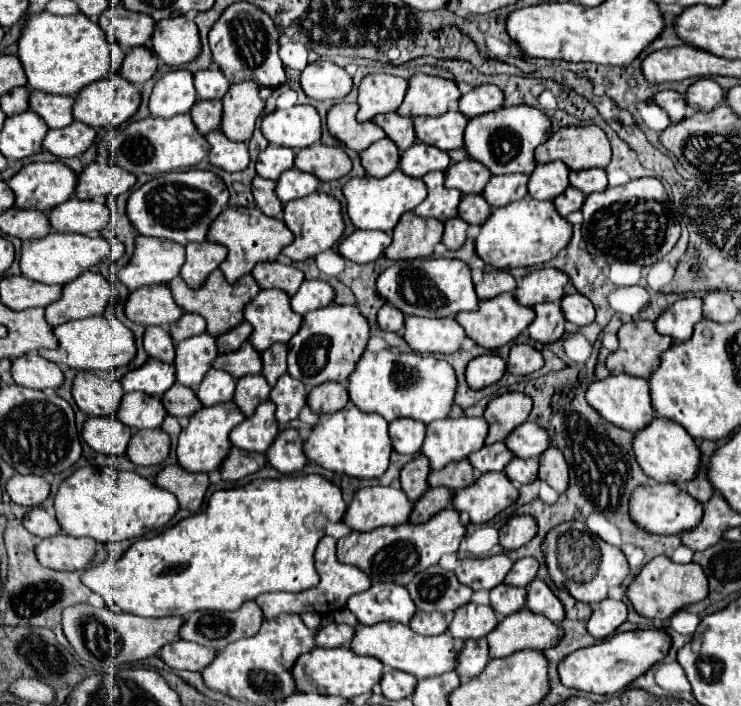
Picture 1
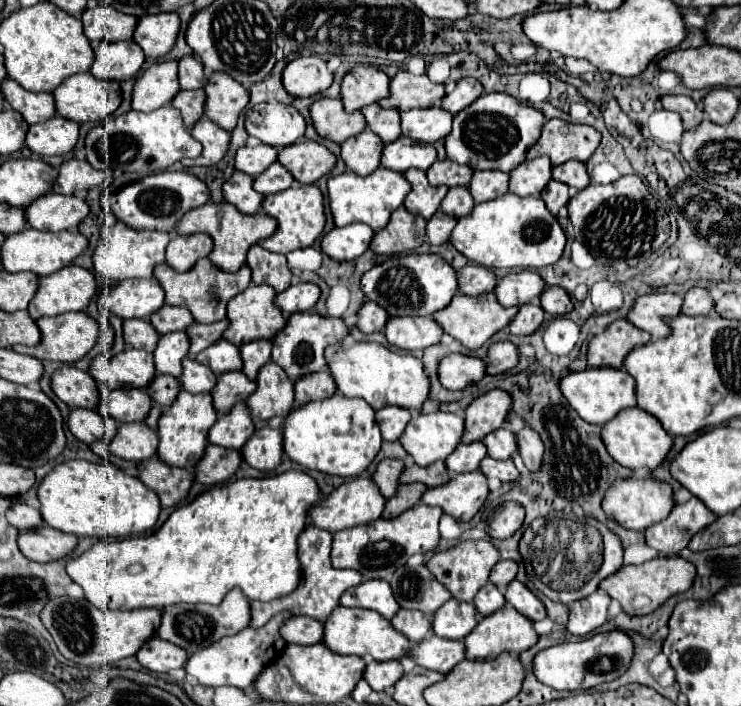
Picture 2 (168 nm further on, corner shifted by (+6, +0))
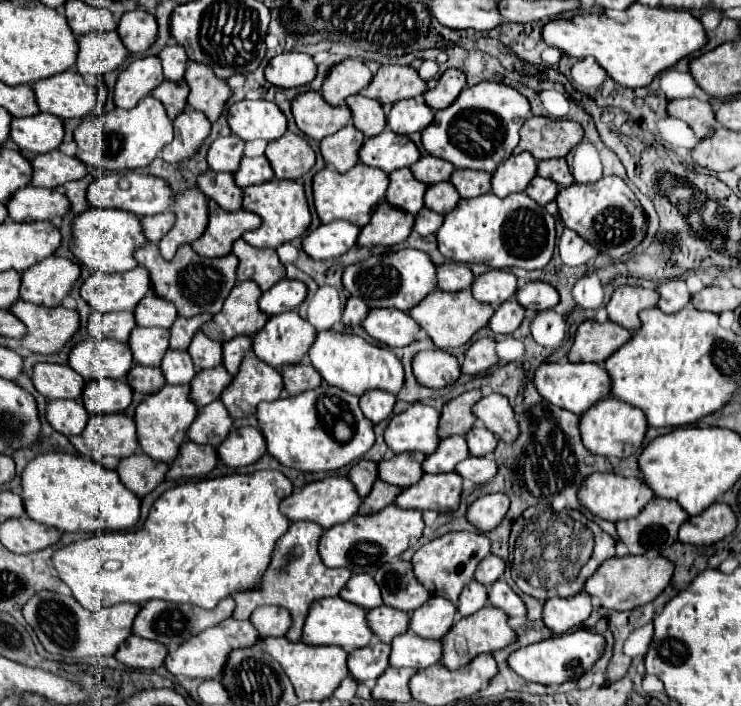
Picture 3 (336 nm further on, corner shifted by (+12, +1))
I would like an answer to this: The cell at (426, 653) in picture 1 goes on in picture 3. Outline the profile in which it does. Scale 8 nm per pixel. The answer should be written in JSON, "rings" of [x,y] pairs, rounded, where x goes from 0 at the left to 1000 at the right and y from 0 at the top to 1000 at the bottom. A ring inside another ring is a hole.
{"rings":[[[456,844],[432,847],[426,850],[426,856],[418,856],[418,864],[413,870],[410,890],[408,890],[408,909],[424,912],[424,915],[451,912],[464,918],[467,924],[491,918],[499,912],[499,904],[502,904],[502,892],[497,890],[497,884],[491,884],[491,867],[494,867],[491,861],[480,856],[470,856],[467,850],[459,850]]]}

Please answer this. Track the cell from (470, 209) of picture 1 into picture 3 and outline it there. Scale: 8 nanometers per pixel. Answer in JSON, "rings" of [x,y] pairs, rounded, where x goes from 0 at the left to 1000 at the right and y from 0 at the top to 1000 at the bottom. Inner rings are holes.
{"rings":[[[596,258],[596,261],[583,261],[578,263],[575,275],[572,275],[572,292],[591,300],[591,303],[605,303],[613,289],[618,289],[621,275],[615,272],[615,266],[607,258]]]}

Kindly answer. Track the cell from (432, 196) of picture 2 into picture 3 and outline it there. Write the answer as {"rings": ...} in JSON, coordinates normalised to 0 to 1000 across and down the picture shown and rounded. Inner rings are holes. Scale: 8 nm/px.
{"rings":[[[540,238],[534,244],[524,246],[526,261],[521,269],[521,286],[532,289],[534,295],[543,295],[545,300],[561,303],[570,292],[572,292],[572,272],[575,272],[575,261],[567,261],[553,238]]]}

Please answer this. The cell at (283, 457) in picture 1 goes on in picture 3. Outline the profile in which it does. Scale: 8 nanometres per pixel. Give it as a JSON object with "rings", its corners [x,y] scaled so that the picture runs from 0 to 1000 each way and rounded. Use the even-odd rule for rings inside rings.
{"rings":[[[340,603],[316,606],[310,609],[308,620],[291,635],[291,640],[294,649],[310,663],[335,660],[359,640],[356,618],[351,618],[351,609]]]}

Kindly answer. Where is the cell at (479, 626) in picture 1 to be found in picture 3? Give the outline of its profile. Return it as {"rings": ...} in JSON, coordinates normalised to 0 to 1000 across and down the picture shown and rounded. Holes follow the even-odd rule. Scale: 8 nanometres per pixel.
{"rings":[[[594,844],[578,847],[567,861],[553,873],[553,892],[570,904],[594,907],[605,890],[610,890],[615,858]]]}

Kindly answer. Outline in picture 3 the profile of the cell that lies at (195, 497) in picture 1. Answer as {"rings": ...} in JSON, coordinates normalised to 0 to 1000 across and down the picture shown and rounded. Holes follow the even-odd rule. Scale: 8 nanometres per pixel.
{"rings":[[[184,640],[181,646],[165,649],[157,660],[157,669],[165,686],[192,705],[221,680],[221,671],[227,669],[227,657],[202,652],[200,646],[194,646],[194,640]]]}

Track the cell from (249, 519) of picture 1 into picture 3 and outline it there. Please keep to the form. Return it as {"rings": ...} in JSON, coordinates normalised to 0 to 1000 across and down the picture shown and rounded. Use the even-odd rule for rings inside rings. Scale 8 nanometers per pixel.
{"rings":[[[348,666],[340,671],[308,671],[251,683],[224,694],[202,720],[189,751],[135,754],[124,762],[103,765],[73,782],[70,799],[78,819],[97,836],[97,844],[116,864],[135,864],[159,853],[197,856],[216,847],[238,856],[289,861],[302,844],[351,827],[362,788],[372,765],[389,751],[391,737],[375,722],[378,708],[394,700],[394,683],[375,666]]]}

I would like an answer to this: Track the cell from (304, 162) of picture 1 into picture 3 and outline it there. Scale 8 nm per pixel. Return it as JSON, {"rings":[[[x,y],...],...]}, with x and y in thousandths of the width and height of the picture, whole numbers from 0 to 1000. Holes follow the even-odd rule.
{"rings":[[[386,187],[359,207],[359,224],[372,252],[402,255],[424,235],[426,218],[408,193]]]}

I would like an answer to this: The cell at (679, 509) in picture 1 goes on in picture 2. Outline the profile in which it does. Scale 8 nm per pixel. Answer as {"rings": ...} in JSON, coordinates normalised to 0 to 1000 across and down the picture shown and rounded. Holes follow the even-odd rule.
{"rings":[[[872,673],[872,676],[850,676],[850,678],[834,681],[834,687],[829,687],[829,693],[823,693],[823,698],[818,698],[818,710],[812,710],[812,712],[815,712],[818,729],[826,738],[837,741],[845,749],[869,752],[877,744],[885,744],[885,741],[896,738],[904,729],[904,724],[912,715],[907,698],[910,695],[899,681],[883,678],[877,673]]]}

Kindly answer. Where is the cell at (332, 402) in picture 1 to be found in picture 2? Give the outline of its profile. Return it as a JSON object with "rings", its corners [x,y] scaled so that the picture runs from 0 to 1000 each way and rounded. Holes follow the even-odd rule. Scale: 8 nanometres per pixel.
{"rings":[[[435,525],[435,528],[424,528],[418,534],[402,537],[399,565],[408,574],[413,574],[418,568],[429,568],[429,565],[443,565],[451,557],[453,557],[453,542],[451,542],[445,525]]]}

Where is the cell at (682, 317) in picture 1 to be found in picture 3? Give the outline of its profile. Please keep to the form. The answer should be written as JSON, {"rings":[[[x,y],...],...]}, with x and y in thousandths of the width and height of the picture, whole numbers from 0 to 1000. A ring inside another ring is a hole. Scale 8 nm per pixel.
{"rings":[[[837,405],[829,411],[823,428],[818,431],[821,450],[845,467],[856,470],[864,462],[861,442],[885,433],[885,414],[864,405]]]}

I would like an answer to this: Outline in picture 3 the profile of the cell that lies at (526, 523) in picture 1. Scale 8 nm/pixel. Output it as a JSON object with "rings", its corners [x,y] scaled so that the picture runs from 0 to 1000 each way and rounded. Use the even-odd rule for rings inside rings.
{"rings":[[[680,700],[648,703],[632,717],[629,734],[648,754],[659,754],[661,748],[669,748],[675,742],[680,728],[686,725],[686,714],[688,708]]]}

